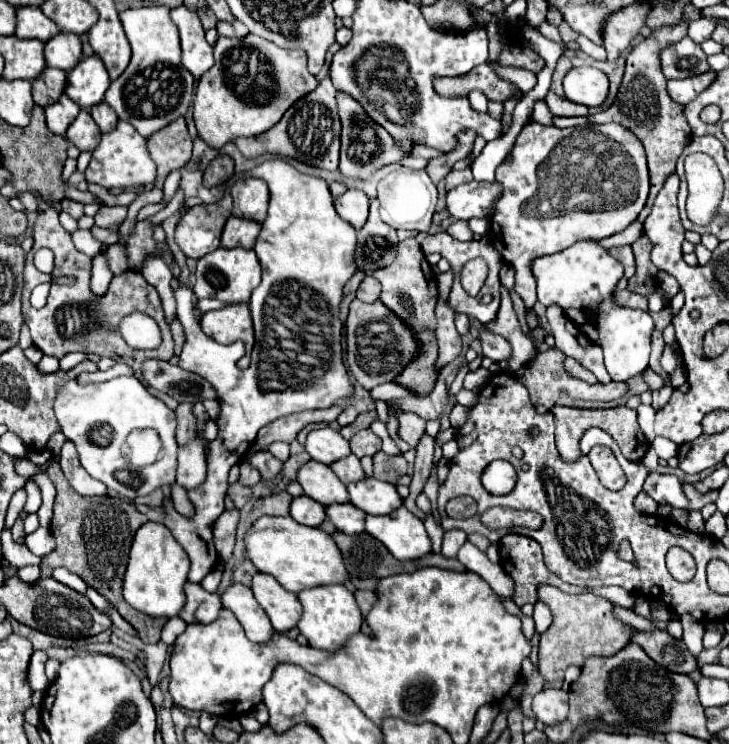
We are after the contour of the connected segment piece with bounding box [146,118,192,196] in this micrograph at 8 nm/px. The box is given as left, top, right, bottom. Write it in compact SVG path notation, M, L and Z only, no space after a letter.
M178 118L170 126L164 126L156 134L148 136L146 140L148 154L158 166L158 196L160 196L160 186L166 178L168 172L184 168L190 158L192 158L192 138L188 134L184 118Z

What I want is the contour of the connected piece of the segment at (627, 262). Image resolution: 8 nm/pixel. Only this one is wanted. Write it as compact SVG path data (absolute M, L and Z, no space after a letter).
M622 246L622 248L612 248L612 250L610 250L610 254L612 254L614 258L618 258L618 260L620 260L622 264L624 264L624 268L626 268L624 276L626 276L626 278L632 278L634 270L636 270L632 248L630 248L630 246Z

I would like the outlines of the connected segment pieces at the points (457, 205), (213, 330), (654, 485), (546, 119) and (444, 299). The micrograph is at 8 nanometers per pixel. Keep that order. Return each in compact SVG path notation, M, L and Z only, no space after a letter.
M476 182L462 184L452 188L446 194L446 210L456 220L470 218L488 218L492 216L492 206L496 206L496 198L500 198L498 182Z
M232 304L220 310L210 310L202 316L200 326L204 334L216 342L232 344L236 340L242 340L246 344L246 356L238 362L238 368L244 370L250 366L254 328L252 328L252 316L248 304Z
M650 472L644 482L644 492L658 504L666 502L670 506L688 506L688 500L682 492L682 482L674 474Z
M544 100L534 102L534 114L532 114L532 120L534 120L534 122L540 122L540 124L546 124L546 126L552 124L552 114L550 114L550 110L548 110L548 106L546 106Z
M452 272L438 274L438 304L436 304L436 320L438 320L436 338L438 338L438 348L440 348L440 356L436 362L438 370L444 364L452 362L462 350L460 334L454 326L454 310L448 306L448 294L452 288L452 280L454 280Z

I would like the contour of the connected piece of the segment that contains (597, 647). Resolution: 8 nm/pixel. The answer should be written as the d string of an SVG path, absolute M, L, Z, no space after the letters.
M540 586L540 600L546 602L554 614L552 626L540 636L538 670L544 680L564 680L564 672L570 664L582 666L588 656L612 656L630 642L632 628L612 616L612 604L606 598L594 594L570 596L554 586Z

